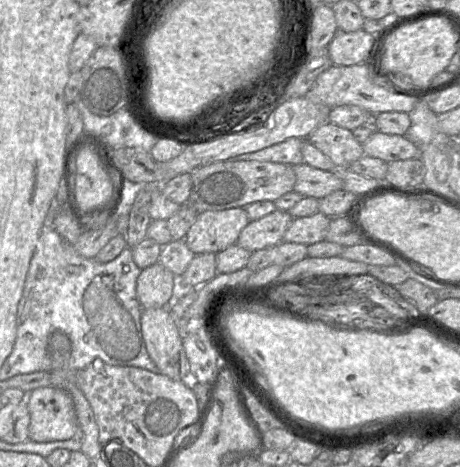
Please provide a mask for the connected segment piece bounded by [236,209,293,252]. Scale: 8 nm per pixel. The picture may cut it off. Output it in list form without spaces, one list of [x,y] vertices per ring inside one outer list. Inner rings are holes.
[[[276,209],[274,212],[250,221],[241,231],[236,245],[249,252],[272,248],[283,241],[283,236],[293,217],[287,212]]]

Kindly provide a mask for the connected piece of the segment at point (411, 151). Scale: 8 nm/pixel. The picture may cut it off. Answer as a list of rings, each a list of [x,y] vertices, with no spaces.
[[[374,132],[362,144],[364,154],[380,158],[386,163],[419,156],[419,148],[405,135]]]

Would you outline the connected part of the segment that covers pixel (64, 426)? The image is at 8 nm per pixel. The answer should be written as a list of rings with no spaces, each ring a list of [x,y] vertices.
[[[46,386],[27,393],[30,415],[29,440],[53,442],[71,439],[78,427],[70,394],[58,387]]]

